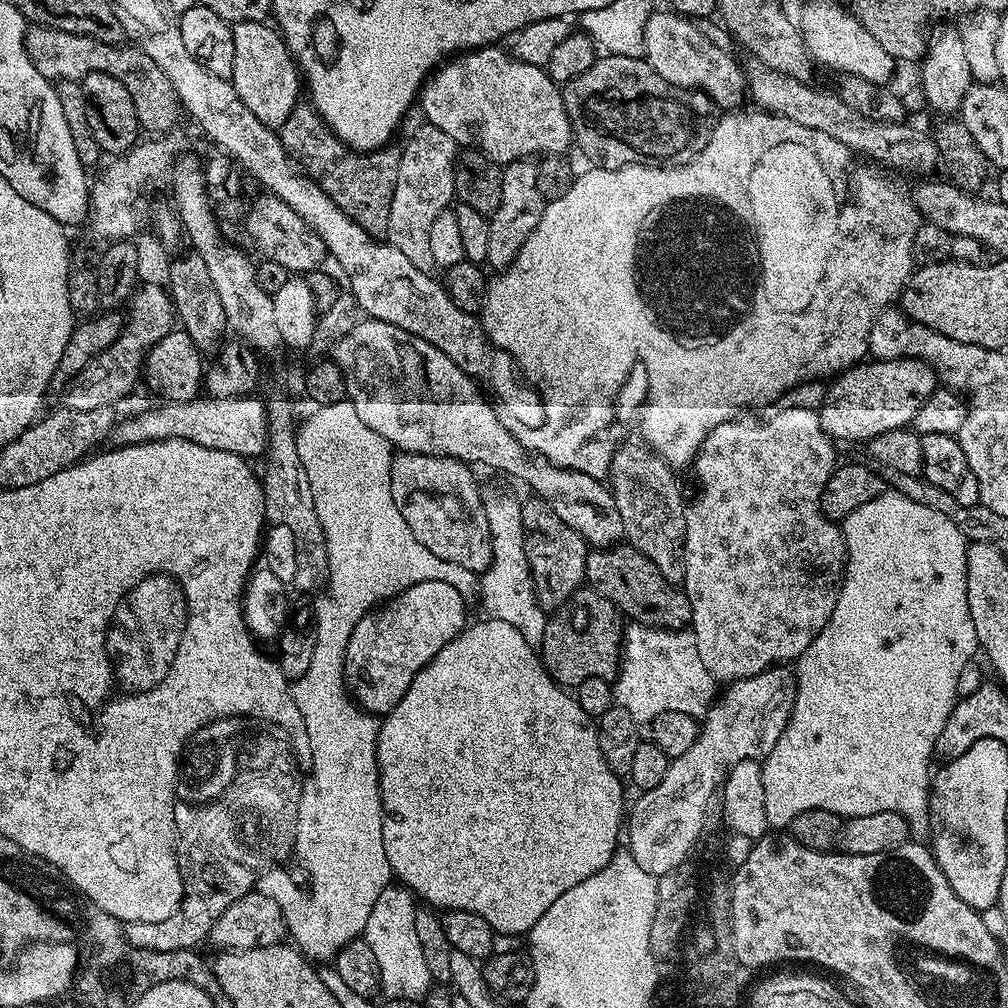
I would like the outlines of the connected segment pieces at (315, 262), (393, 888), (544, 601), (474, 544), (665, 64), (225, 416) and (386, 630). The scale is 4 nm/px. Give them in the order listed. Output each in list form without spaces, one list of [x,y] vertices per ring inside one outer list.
[[[260,194],[246,216],[247,212],[243,217],[244,228],[263,259],[278,262],[290,274],[309,274],[319,269],[326,253],[324,240],[286,202],[271,194]]]
[[[393,882],[382,890],[382,894],[378,894],[378,902],[374,902],[374,914],[370,914],[370,926],[364,927],[362,938],[370,946],[370,950],[374,950],[374,958],[378,961],[380,992],[390,1000],[419,1001],[428,995],[428,989],[434,984],[415,929],[414,918],[417,907],[414,893],[405,888],[403,884]]]
[[[531,499],[521,503],[526,558],[529,560],[537,602],[545,610],[555,610],[585,583],[584,571],[590,548],[578,533],[570,530],[570,526],[558,518],[558,514],[554,514],[554,510],[550,510],[546,501]]]
[[[405,452],[392,457],[390,490],[398,514],[406,518],[406,526],[438,558],[483,574],[491,566],[492,544],[482,488],[472,477],[473,469],[462,460],[449,456],[423,456]]]
[[[671,10],[653,11],[646,22],[644,31],[644,56],[648,65],[656,71],[666,82],[670,82],[679,88],[694,88],[697,92],[705,92],[712,99],[713,105],[720,110],[736,110],[740,104],[746,100],[746,78],[742,73],[742,68],[735,64],[727,55],[725,49],[719,48],[717,44],[712,44],[710,38],[704,36],[699,27],[695,28],[691,19],[685,18]]]
[[[255,395],[230,398],[197,398],[157,403],[157,408],[138,412],[129,420],[115,425],[110,440],[117,448],[158,442],[159,440],[185,440],[210,450],[226,450],[245,458],[265,455],[268,446],[268,409],[265,401],[255,400]]]
[[[418,582],[363,613],[350,634],[344,659],[347,691],[363,711],[383,718],[402,702],[410,682],[466,626],[466,602],[446,582]]]

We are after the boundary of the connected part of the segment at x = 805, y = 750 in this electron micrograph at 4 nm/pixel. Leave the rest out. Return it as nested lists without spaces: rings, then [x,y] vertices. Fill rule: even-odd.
[[[893,490],[885,491],[884,495],[874,498],[870,502],[866,502],[866,506],[858,506],[858,510],[854,510],[854,514],[850,514],[842,522],[842,531],[844,534],[844,550],[846,559],[844,562],[844,579],[840,582],[840,593],[836,599],[834,606],[834,614],[830,618],[830,622],[826,622],[826,626],[822,626],[822,630],[818,634],[818,638],[814,638],[814,642],[810,642],[810,646],[806,646],[806,650],[800,655],[799,660],[795,661],[794,671],[796,674],[796,697],[794,698],[794,710],[788,719],[786,730],[782,730],[782,738],[778,738],[778,742],[774,746],[774,750],[770,750],[770,754],[764,757],[762,761],[762,783],[765,786],[766,798],[766,822],[769,829],[780,830],[776,828],[787,829],[791,825],[792,819],[798,814],[802,814],[802,810],[830,810],[834,814],[838,814],[841,818],[851,818],[854,816],[865,816],[866,814],[878,814],[879,812],[896,812],[905,820],[909,826],[911,835],[916,838],[924,838],[929,835],[930,821],[928,819],[928,794],[930,791],[930,771],[928,772],[928,763],[934,760],[936,743],[938,742],[938,734],[942,734],[942,726],[946,726],[946,718],[950,718],[952,708],[956,705],[960,688],[960,675],[964,672],[964,667],[972,660],[972,655],[977,655],[978,645],[976,643],[976,635],[974,634],[974,622],[970,620],[970,610],[966,602],[966,554],[968,553],[969,541],[965,539],[965,533],[962,528],[955,524],[945,514],[940,514],[937,510],[930,510],[929,507],[920,506],[917,502],[912,502],[910,498],[906,498],[902,493]]]

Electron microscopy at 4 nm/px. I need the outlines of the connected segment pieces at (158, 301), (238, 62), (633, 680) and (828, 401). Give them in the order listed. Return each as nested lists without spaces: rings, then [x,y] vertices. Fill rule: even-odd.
[[[141,283],[136,291],[132,293],[126,304],[126,315],[124,317],[124,329],[119,338],[106,350],[102,350],[77,376],[69,379],[66,387],[63,389],[64,401],[63,407],[73,408],[74,410],[98,410],[115,405],[115,400],[120,400],[132,387],[136,380],[141,379],[142,365],[144,357],[148,355],[158,341],[165,336],[167,332],[174,328],[174,307],[172,305],[171,295],[163,287],[156,284]]]
[[[235,21],[232,24],[232,37],[234,59],[231,81],[235,93],[263,125],[278,130],[298,103],[296,94],[300,87],[300,74],[291,52],[279,31],[265,21]]]
[[[629,623],[622,632],[620,666],[614,677],[615,707],[626,710],[637,722],[651,722],[658,714],[677,712],[697,718],[707,716],[718,692],[718,682],[702,666],[702,658],[696,649],[696,638],[691,631],[672,632],[668,628],[651,628],[645,624]]]
[[[905,358],[903,360],[878,360],[873,359],[872,364],[861,362],[837,375],[836,380],[827,385],[824,404],[819,408],[820,425],[822,430],[833,441],[839,440],[861,440],[867,442],[873,440],[878,434],[893,432],[899,428],[908,428],[912,423],[914,414],[926,398],[936,391],[938,381],[935,372],[928,364],[915,358]]]

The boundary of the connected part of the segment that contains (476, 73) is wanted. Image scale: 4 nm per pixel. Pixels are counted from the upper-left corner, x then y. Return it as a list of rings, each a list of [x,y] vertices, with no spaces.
[[[500,46],[473,48],[470,52],[459,53],[441,63],[420,90],[418,108],[424,111],[423,119],[438,126],[442,134],[450,134],[450,138],[454,138],[461,149],[480,152],[501,166],[516,160],[536,158],[541,154],[567,153],[567,148],[573,147],[574,137],[561,85],[555,84],[541,65],[527,64],[505,49],[504,52]]]

